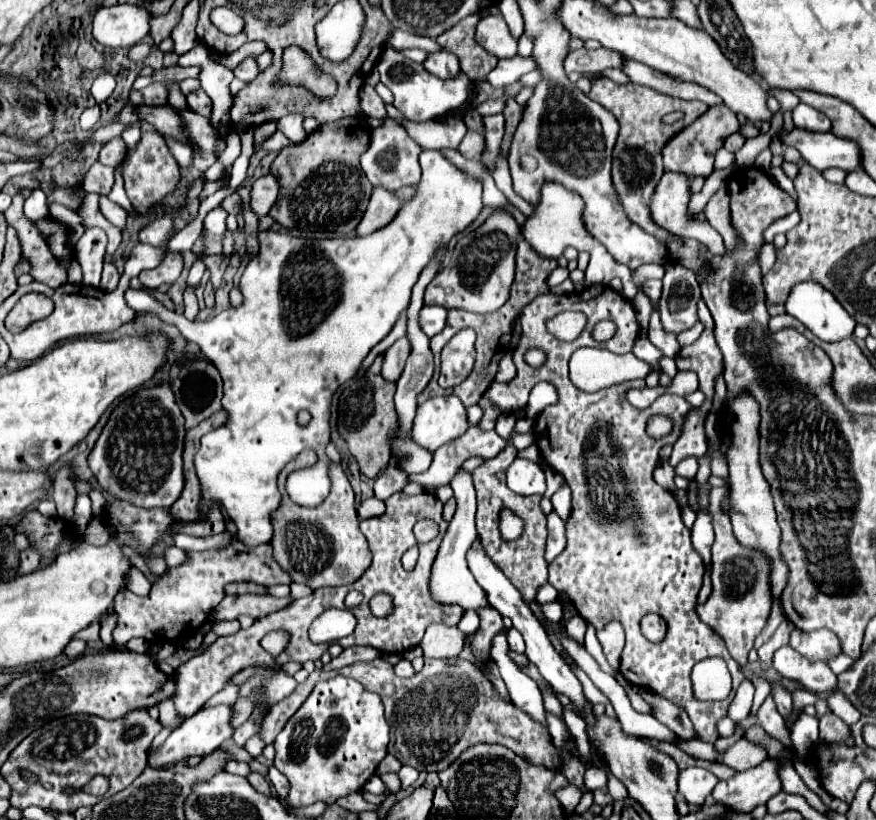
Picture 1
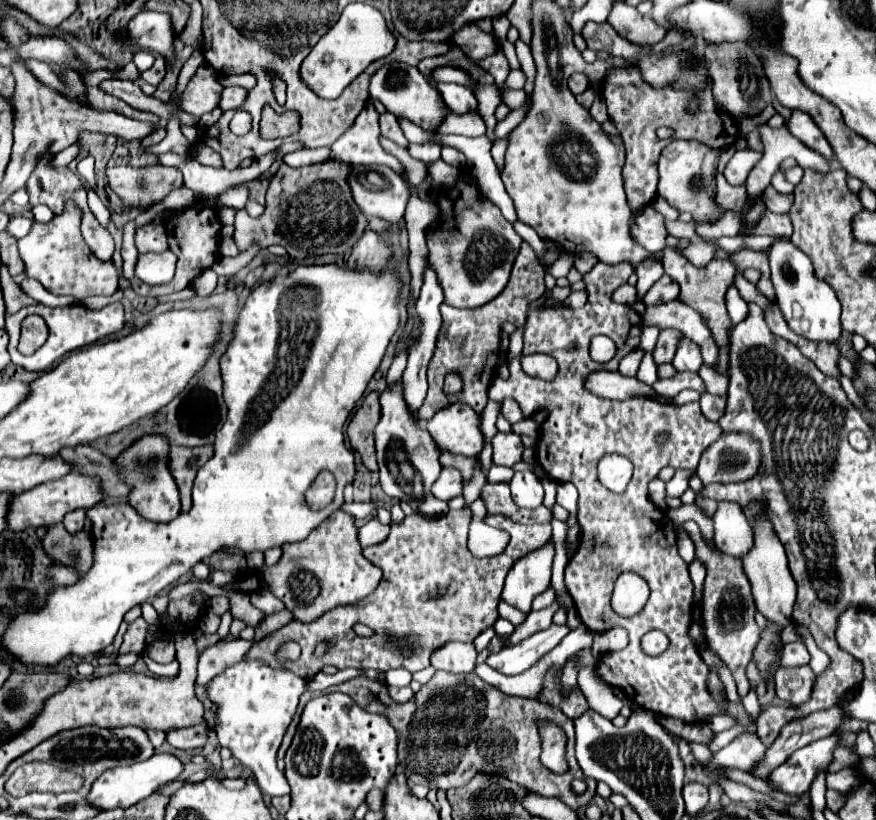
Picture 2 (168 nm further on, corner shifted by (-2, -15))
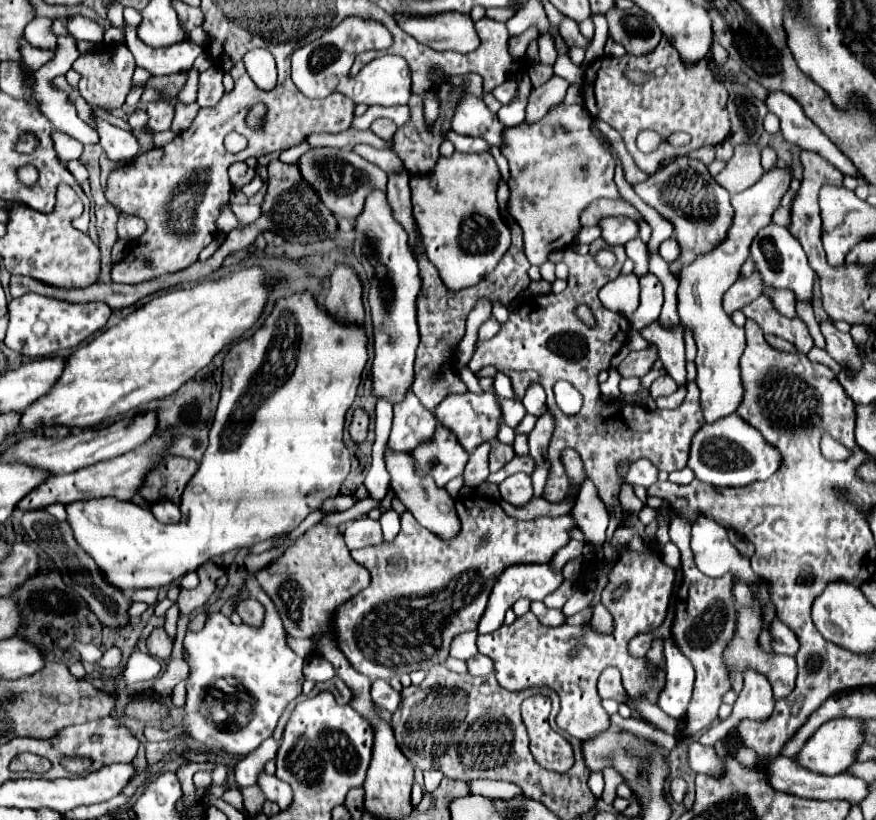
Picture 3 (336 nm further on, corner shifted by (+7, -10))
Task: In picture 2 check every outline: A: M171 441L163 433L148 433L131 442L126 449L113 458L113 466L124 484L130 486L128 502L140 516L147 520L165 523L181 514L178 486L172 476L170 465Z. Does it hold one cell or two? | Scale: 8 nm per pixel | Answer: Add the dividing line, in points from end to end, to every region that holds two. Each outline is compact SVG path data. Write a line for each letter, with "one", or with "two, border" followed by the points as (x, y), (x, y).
A: one

